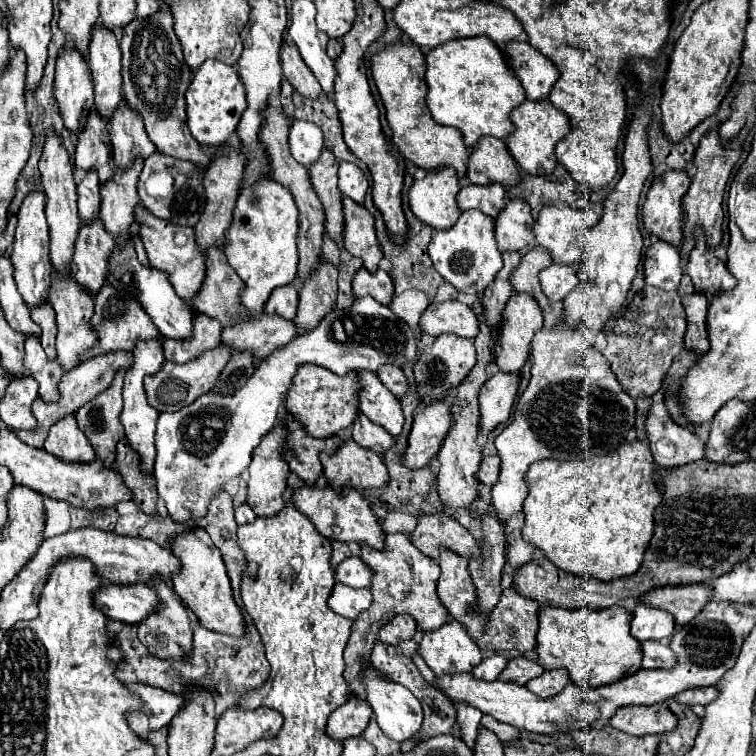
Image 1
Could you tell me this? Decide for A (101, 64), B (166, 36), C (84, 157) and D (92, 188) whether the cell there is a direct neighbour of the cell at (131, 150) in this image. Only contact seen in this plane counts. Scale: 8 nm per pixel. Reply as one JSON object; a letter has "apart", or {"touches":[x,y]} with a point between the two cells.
{"A":{"touches":[114,110]},"B":{"touches":[141,122]},"C":{"touches":[110,144]},"D":"apart"}

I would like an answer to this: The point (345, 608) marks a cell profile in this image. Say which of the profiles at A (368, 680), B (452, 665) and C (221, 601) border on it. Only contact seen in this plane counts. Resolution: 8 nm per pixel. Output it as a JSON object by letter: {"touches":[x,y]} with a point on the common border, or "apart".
{"A":"apart","B":"apart","C":"apart"}

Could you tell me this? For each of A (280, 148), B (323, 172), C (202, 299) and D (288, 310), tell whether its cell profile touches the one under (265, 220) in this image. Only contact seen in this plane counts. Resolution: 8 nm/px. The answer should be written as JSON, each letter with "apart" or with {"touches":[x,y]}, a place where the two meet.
{"A":{"touches":[298,218]},"B":"apart","C":{"touches":[239,278]},"D":{"touches":[272,291]}}

